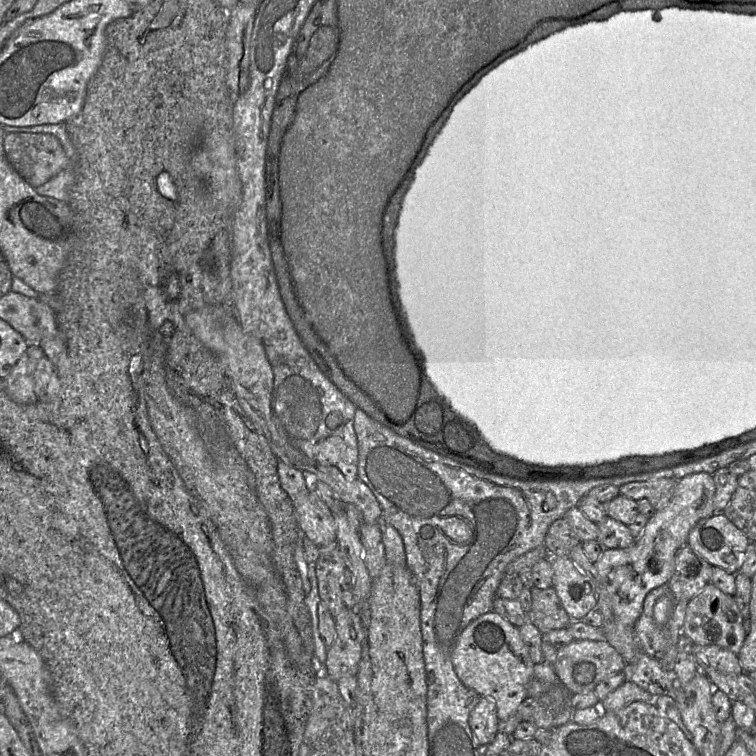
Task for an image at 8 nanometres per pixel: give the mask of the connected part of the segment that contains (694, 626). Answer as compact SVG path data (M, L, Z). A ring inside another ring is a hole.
M708 583L688 602L683 635L686 635L694 644L717 645L738 655L746 634L743 616L734 597L723 593L712 583Z

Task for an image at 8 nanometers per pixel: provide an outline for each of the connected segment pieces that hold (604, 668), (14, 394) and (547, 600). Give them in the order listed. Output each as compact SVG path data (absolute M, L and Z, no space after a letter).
M605 639L573 640L571 643L558 648L557 657L552 666L560 682L574 695L594 691L596 686L605 678L623 672L626 662Z
M30 344L6 380L8 396L20 405L35 404L40 401L36 390L34 372L38 362L45 356L38 344Z
M553 587L531 589L532 605L528 612L528 621L544 634L569 626L572 619L565 611Z

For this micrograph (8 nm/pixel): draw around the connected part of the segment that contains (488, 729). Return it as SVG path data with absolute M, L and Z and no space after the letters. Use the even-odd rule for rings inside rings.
M481 697L470 713L469 725L481 746L489 745L499 732L499 722L495 702Z

